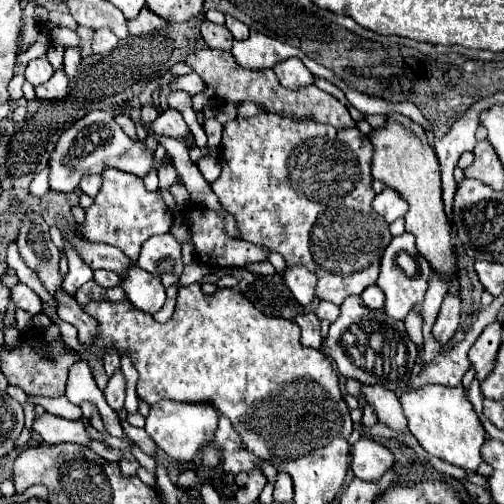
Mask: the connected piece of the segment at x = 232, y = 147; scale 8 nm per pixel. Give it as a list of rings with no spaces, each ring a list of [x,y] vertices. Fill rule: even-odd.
[[[260,112],[252,118],[236,118],[234,122],[226,122],[224,124],[224,132],[222,132],[222,154],[220,154],[220,166],[222,166],[222,174],[218,180],[212,182],[212,190],[216,192],[220,204],[236,218],[238,222],[238,230],[242,234],[244,240],[252,242],[252,244],[260,244],[266,246],[268,250],[276,250],[284,256],[286,264],[294,266],[306,266],[310,272],[314,272],[318,276],[318,284],[316,284],[316,294],[322,300],[330,300],[334,304],[342,304],[342,300],[350,294],[362,294],[362,290],[366,286],[376,284],[378,280],[378,268],[380,268],[380,260],[382,254],[386,250],[386,246],[392,240],[392,234],[388,230],[388,224],[384,222],[384,218],[380,218],[380,214],[376,214],[372,210],[372,200],[374,200],[374,190],[372,190],[372,176],[370,176],[370,162],[374,156],[374,146],[370,142],[368,136],[364,136],[358,128],[346,128],[346,130],[336,130],[330,124],[320,124],[314,120],[290,120],[290,118],[282,118],[278,114],[270,114],[270,112]]]

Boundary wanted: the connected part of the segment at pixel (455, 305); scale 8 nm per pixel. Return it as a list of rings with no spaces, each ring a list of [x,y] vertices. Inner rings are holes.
[[[448,292],[444,302],[442,302],[442,308],[440,308],[440,314],[436,318],[436,324],[432,328],[432,334],[434,338],[446,346],[452,338],[454,338],[454,332],[458,328],[458,318],[460,318],[460,308],[462,308],[462,302],[460,302],[460,296],[454,294],[454,292]]]

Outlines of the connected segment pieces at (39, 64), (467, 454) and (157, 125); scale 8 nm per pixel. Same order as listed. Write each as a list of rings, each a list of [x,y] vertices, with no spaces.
[[[40,56],[40,58],[28,62],[24,74],[26,74],[26,80],[28,80],[32,86],[38,86],[38,84],[44,84],[46,80],[52,78],[54,68],[52,68],[52,64],[48,62],[46,56]]]
[[[428,384],[418,390],[410,390],[402,394],[400,402],[408,420],[408,430],[414,434],[414,438],[428,454],[438,456],[440,460],[446,460],[464,470],[472,470],[472,472],[478,470],[478,466],[484,462],[480,450],[486,440],[486,432],[472,404],[466,398],[464,386],[450,388],[440,384]]]
[[[166,108],[158,116],[158,120],[150,124],[150,130],[160,136],[172,136],[172,138],[182,138],[182,140],[186,140],[186,134],[188,134],[188,126],[176,108]]]

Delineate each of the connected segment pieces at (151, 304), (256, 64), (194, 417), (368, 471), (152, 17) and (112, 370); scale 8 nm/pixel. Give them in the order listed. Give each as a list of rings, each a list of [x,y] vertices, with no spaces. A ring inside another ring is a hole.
[[[132,264],[128,268],[128,274],[122,276],[120,286],[126,296],[134,302],[134,306],[142,312],[156,314],[166,300],[166,288],[162,286],[160,278],[148,274],[146,270],[140,270],[140,266],[136,264]]]
[[[256,30],[250,32],[248,40],[234,42],[232,54],[234,54],[234,58],[240,66],[250,68],[250,70],[274,68],[278,62],[288,60],[292,56],[304,58],[304,54],[298,48],[294,48],[290,44],[284,44],[280,40],[268,38],[260,32],[256,32]]]
[[[162,400],[150,408],[144,430],[156,442],[156,446],[162,448],[172,460],[186,462],[194,460],[200,448],[214,442],[216,426],[218,426],[218,414],[210,404],[184,404],[184,402]]]
[[[360,438],[352,446],[352,470],[360,480],[380,480],[394,466],[394,454],[384,444],[370,438]]]
[[[144,6],[144,8],[140,10],[138,18],[128,20],[128,32],[130,32],[130,34],[136,34],[136,36],[140,36],[140,34],[148,34],[148,32],[152,32],[152,30],[164,28],[166,24],[168,24],[166,20],[158,18],[158,16],[156,16],[148,6]]]
[[[108,352],[104,356],[104,372],[108,374],[108,378],[112,378],[112,374],[116,374],[118,368],[120,368],[120,356],[116,352]]]

